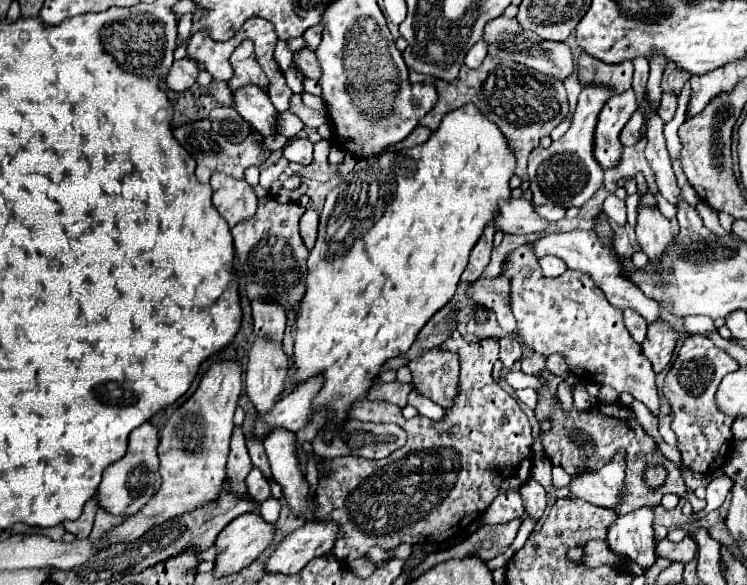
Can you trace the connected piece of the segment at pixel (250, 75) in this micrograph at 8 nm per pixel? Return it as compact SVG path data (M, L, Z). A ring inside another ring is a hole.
M244 41L244 45L240 45L232 53L230 63L234 67L234 77L228 81L232 91L236 91L236 89L240 89L244 85L258 85L262 89L268 87L268 77L264 75L264 71L256 63L252 41Z

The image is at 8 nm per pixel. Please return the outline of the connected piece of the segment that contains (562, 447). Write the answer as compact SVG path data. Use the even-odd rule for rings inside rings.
M528 353L526 359L522 361L522 371L530 373L530 375L536 375L536 377L544 377L548 381L548 387L540 391L540 403L536 407L536 417L538 417L538 421L544 419L544 417L548 417L552 421L552 431L542 437L544 449L546 449L548 457L552 457L556 451L562 451L562 467L568 473L576 473L578 469L592 469L592 463L606 463L620 449L624 449L628 481L626 481L626 489L622 493L622 499L620 499L620 505L618 505L616 513L624 515L624 513L630 513L630 511L638 509L640 505L660 505L660 499L662 499L664 493L676 493L680 497L686 495L682 473L678 471L678 467L672 461L668 461L658 451L654 439L644 433L644 429L636 423L634 415L632 413L622 413L622 411L630 411L628 407L622 407L618 403L612 403L612 405L598 403L598 405L594 405L592 409L586 409L586 411L554 409L554 401L556 401L554 389L556 389L558 383L556 383L556 375L546 371L544 357L538 355L538 353ZM654 465L662 465L666 469L666 481L664 481L662 487L650 489L648 485L644 485L644 471L648 467L654 467Z

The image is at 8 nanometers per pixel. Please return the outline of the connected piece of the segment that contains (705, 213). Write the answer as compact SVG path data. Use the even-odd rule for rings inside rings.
M705 201L700 202L696 209L703 220L704 225L714 234L717 234L719 237L727 234L730 235L731 232L724 232L719 223L718 215L719 213L710 207Z

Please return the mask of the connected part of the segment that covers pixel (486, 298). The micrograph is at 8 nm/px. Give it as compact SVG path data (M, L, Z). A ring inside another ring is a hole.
M498 275L498 277L478 277L476 281L468 283L468 289L466 289L468 297L476 303L484 303L488 305L490 309L496 311L496 317L502 325L502 329L506 333L514 333L516 331L516 321L514 321L514 315L508 307L508 279L504 275Z

